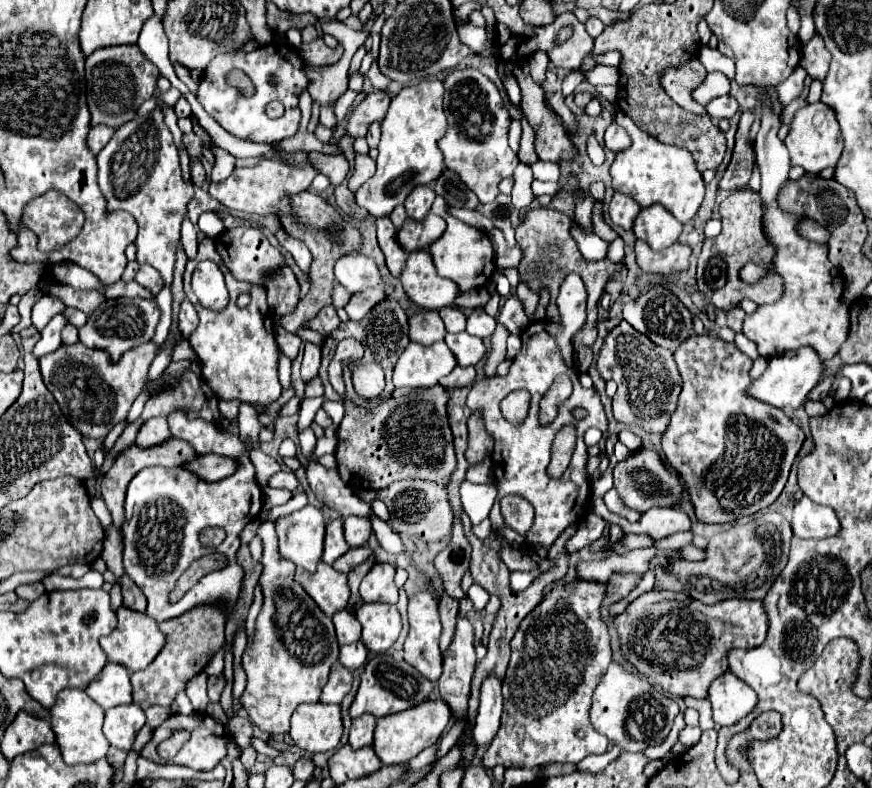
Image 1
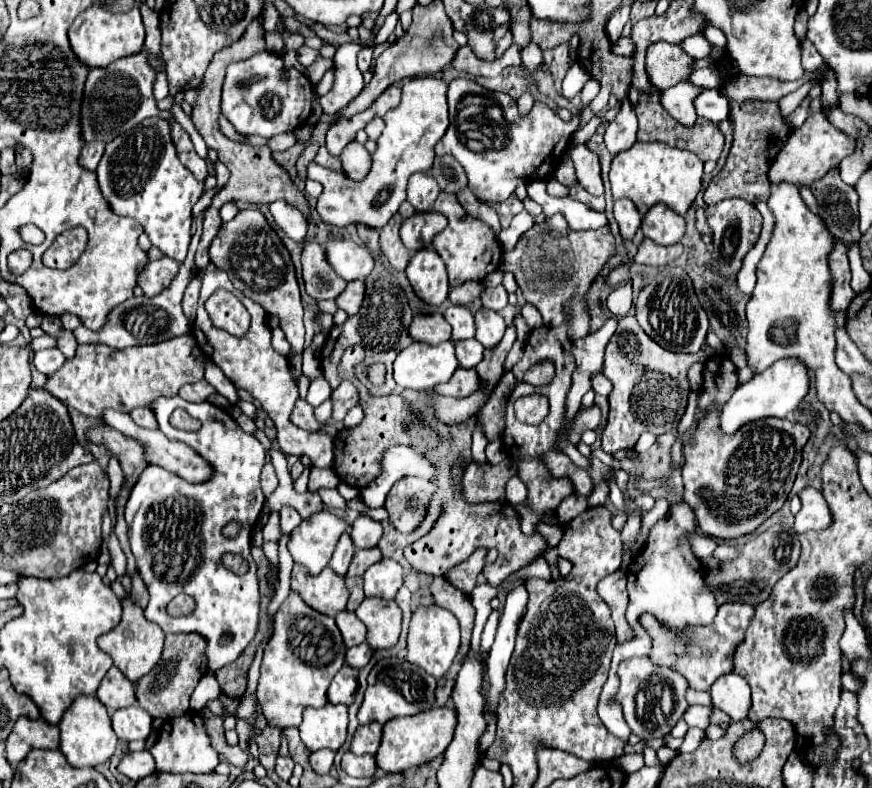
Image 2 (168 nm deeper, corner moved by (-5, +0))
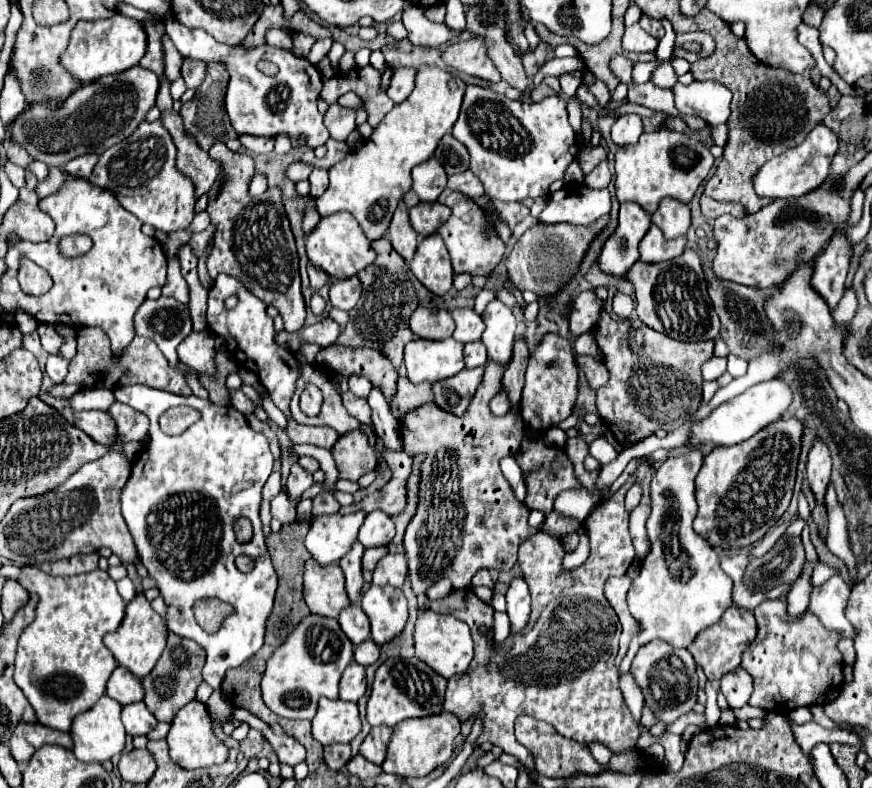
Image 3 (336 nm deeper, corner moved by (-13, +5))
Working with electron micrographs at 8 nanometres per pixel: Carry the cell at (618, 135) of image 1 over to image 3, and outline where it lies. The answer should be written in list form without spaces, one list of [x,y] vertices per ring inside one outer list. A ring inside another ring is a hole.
[[[620,115],[612,125],[612,141],[618,147],[638,143],[638,137],[642,135],[642,121],[638,115]]]

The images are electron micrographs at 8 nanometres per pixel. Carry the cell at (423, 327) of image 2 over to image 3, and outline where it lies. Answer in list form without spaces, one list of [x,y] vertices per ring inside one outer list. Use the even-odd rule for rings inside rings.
[[[418,307],[408,319],[408,327],[422,339],[448,339],[454,333],[452,315],[446,309]]]

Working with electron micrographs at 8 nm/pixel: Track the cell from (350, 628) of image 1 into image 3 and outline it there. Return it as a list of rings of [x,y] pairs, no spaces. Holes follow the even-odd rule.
[[[350,605],[346,607],[340,617],[338,617],[338,623],[342,627],[342,631],[348,635],[348,639],[358,645],[362,641],[366,641],[370,637],[370,623],[368,623],[368,617],[366,613],[362,611],[362,607],[358,605]]]

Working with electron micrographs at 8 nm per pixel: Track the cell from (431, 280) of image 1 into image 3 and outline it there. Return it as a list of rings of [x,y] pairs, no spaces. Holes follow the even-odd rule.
[[[438,233],[424,237],[418,243],[418,251],[410,261],[410,271],[434,295],[444,295],[452,287],[454,271],[450,255]]]

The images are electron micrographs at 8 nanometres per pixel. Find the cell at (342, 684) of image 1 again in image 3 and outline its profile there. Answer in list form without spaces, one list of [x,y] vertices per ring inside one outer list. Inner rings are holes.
[[[350,663],[340,679],[340,699],[356,703],[366,693],[366,671],[358,663]]]

